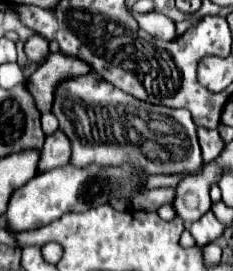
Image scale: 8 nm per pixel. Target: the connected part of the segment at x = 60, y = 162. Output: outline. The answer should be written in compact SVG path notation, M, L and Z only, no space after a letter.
M57 130L51 136L45 138L45 146L43 146L43 156L41 156L41 164L39 170L51 170L51 168L59 168L69 164L71 160L71 142L65 136L65 132Z

